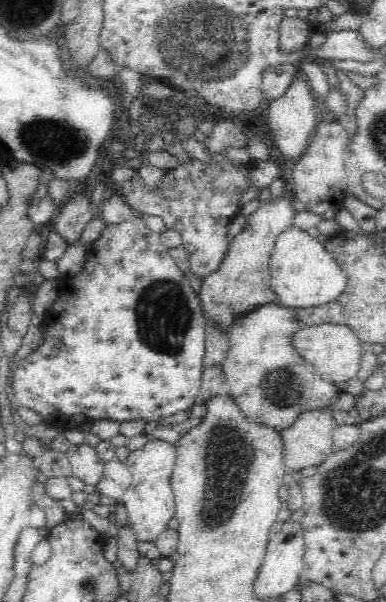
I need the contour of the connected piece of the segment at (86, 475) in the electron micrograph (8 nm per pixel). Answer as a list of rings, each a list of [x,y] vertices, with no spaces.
[[[89,443],[71,444],[65,456],[72,464],[71,474],[84,480],[85,484],[96,485],[102,478],[106,462]]]

